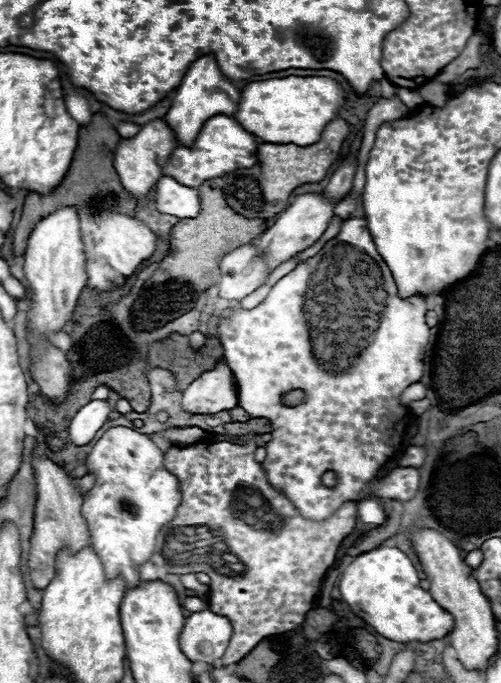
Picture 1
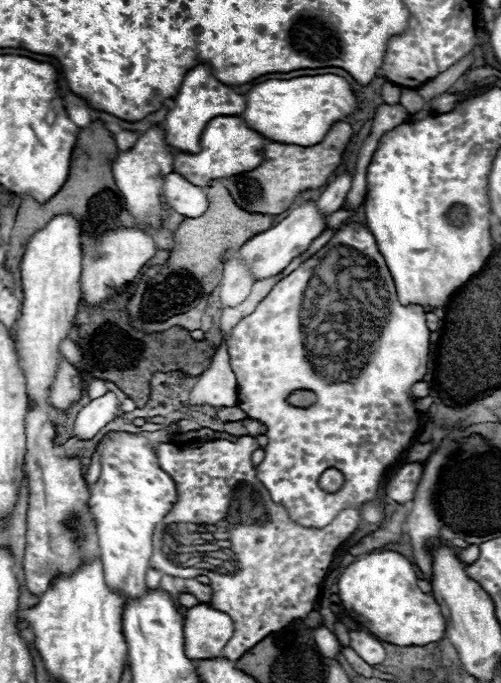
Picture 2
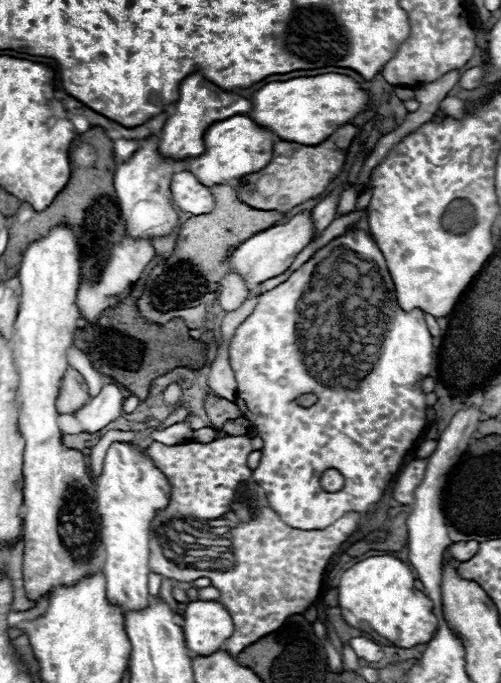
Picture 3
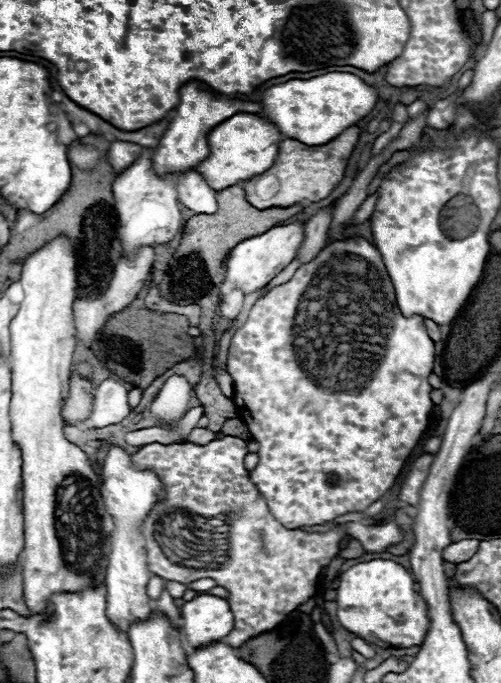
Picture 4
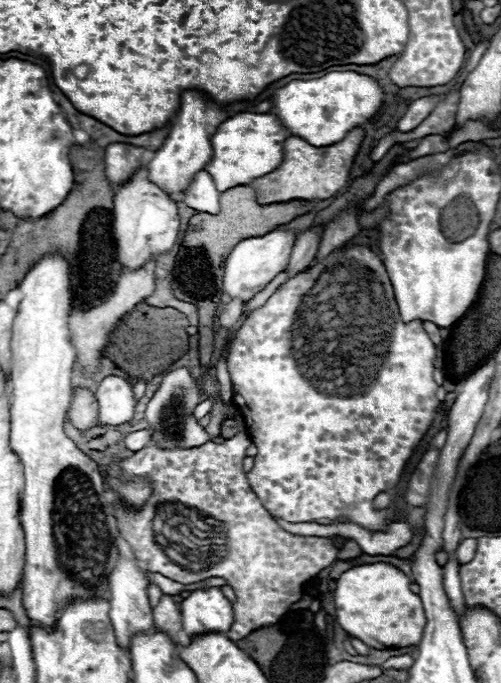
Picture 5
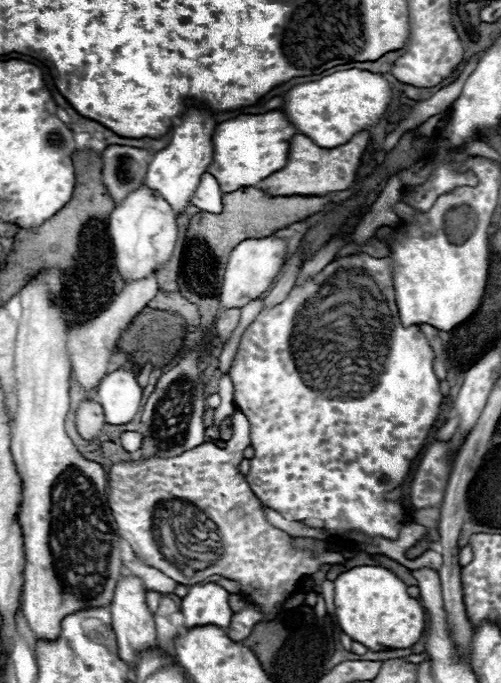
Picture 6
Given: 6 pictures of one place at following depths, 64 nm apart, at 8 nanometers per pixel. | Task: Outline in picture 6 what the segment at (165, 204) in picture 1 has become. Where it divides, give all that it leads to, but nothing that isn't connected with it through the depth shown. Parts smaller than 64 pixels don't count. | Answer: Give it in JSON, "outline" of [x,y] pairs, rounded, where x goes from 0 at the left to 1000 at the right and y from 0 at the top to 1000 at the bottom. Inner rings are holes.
{"outline":[[[415,252],[403,255],[395,275],[391,275],[387,287],[379,290],[379,299],[399,305],[403,310],[423,310],[423,313],[443,310],[443,278],[423,255],[415,255]]]}

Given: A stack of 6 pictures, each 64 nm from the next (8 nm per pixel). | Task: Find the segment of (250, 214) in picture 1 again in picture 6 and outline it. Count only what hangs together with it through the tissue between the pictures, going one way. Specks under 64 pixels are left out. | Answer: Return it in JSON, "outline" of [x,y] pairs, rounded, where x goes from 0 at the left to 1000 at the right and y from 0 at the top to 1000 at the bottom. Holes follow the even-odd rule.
{"outline":[[[723,190],[707,196],[691,211],[679,211],[671,217],[639,217],[615,199],[591,196],[579,205],[571,243],[539,255],[535,261],[519,264],[511,275],[527,278],[535,287],[651,287],[659,281],[691,278],[707,266],[707,258],[711,258],[719,231],[727,225],[727,217],[735,211],[735,202],[739,196]]]}

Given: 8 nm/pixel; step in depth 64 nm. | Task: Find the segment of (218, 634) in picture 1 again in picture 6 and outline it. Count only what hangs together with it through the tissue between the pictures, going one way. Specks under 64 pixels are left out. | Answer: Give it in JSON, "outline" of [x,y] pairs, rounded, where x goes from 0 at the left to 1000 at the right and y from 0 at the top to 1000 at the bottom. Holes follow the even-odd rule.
{"outline":[[[423,852],[403,858],[383,858],[379,867],[363,876],[359,893],[367,899],[367,917],[375,922],[415,914],[427,914],[435,919],[455,919],[463,908],[455,867]]]}

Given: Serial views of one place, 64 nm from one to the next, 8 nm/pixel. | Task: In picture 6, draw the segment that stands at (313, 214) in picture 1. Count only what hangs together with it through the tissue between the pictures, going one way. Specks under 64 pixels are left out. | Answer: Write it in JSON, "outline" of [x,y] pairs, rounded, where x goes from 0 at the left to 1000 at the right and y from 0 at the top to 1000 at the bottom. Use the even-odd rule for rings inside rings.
{"outline":[[[531,346],[531,348],[495,348],[483,351],[455,378],[451,398],[447,398],[447,416],[443,416],[443,430],[439,430],[439,448],[491,448],[499,439],[523,433],[539,416],[547,413],[551,401],[559,398],[563,387],[571,378],[571,354],[551,346]]]}

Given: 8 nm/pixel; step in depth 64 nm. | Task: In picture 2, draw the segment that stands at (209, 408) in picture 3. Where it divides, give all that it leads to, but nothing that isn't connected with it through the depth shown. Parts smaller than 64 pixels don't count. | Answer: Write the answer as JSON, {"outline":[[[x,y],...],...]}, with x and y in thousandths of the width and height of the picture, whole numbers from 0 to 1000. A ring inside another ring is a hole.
{"outline":[[[463,594],[463,597],[431,597],[431,612],[443,615],[443,618],[471,618],[471,615],[487,615],[491,606],[475,594]]]}

